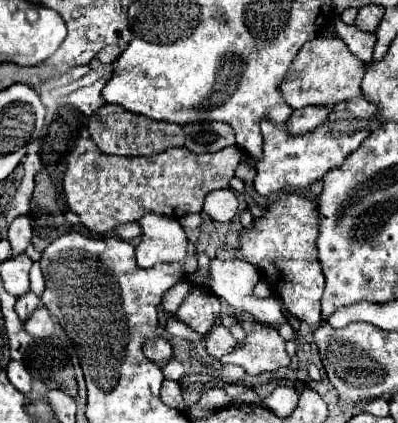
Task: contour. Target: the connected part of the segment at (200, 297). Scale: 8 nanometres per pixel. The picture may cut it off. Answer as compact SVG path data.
M195 285L175 317L189 323L197 333L207 335L219 317L219 299L209 289Z

